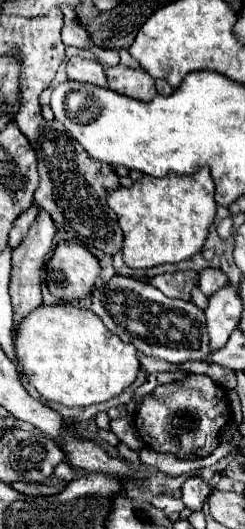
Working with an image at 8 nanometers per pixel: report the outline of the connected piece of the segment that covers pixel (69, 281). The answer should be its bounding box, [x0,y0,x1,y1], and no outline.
[48,241,100,301]

